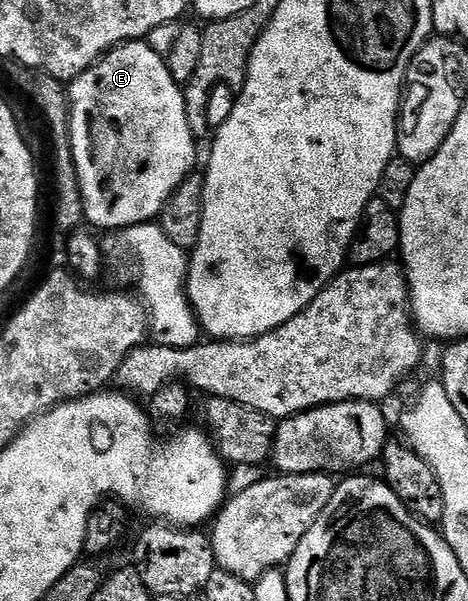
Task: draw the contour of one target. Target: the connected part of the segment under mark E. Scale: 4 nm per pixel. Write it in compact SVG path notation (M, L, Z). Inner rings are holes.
M133 41L130 43L122 43L120 46L115 47L112 51L107 51L101 59L96 62L96 64L91 67L88 71L83 71L77 79L71 80L70 86L67 88L67 96L68 102L70 104L70 126L71 126L71 143L72 143L72 153L73 153L73 161L76 163L77 169L77 177L80 181L80 191L81 195L84 198L84 218L93 228L96 227L105 227L106 230L112 231L115 227L120 227L120 229L127 229L130 227L138 226L141 223L151 223L153 221L159 220L161 216L165 214L166 208L173 202L174 196L172 194L175 193L176 190L180 187L180 182L183 181L184 178L187 177L188 174L192 171L192 166L196 163L196 139L192 136L192 126L194 126L193 120L190 118L188 114L188 101L186 98L186 91L181 84L177 83L176 78L170 73L170 69L168 68L168 60L165 56L159 55L158 53L154 53L154 49L150 49L150 45L147 41Z

